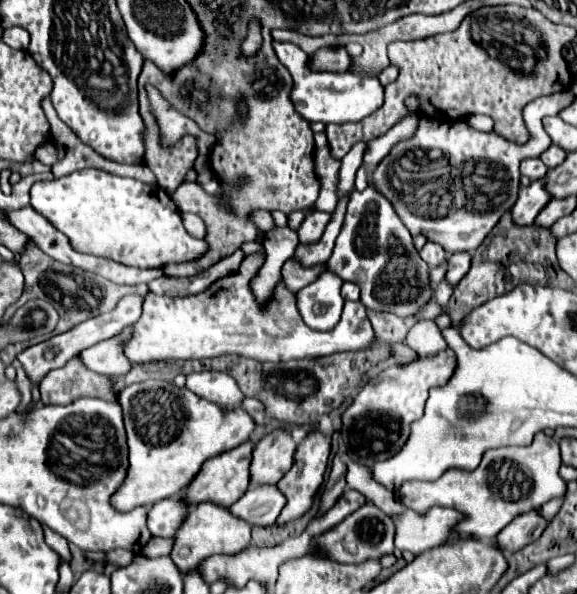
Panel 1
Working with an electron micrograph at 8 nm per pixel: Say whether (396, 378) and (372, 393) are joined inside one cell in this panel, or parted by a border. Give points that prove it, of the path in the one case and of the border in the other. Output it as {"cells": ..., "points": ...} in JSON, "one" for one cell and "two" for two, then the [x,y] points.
{"cells":"one","points":[[386,392]]}

